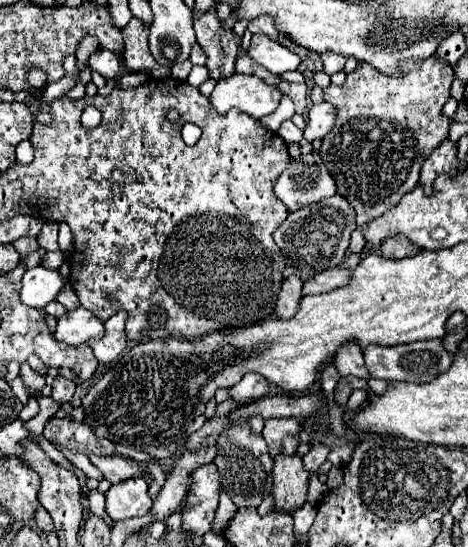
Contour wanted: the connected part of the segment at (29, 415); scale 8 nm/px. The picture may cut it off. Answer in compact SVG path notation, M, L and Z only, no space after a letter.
M31 397L31 399L29 399L29 403L23 407L23 411L19 413L19 419L21 419L21 421L29 421L29 419L33 419L37 413L39 413L37 397Z

